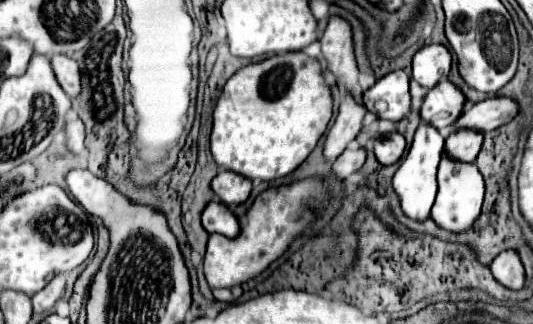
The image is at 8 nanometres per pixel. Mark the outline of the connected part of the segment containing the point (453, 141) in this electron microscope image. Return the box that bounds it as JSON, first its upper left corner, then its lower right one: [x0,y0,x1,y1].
[446,130,484,162]

